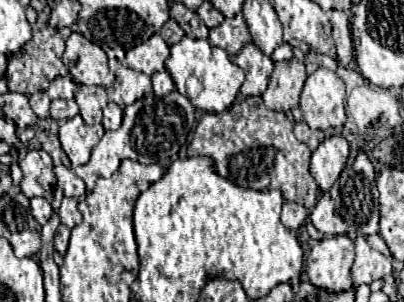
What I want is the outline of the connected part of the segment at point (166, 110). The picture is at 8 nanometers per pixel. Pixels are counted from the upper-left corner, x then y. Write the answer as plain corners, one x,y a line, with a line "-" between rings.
171,91
165,97
143,97
123,111
123,123
117,131
105,131
103,139
95,145
87,165
77,167
75,173
87,185
87,191
95,187
99,177
111,177
123,159
133,159
139,163
159,163
167,167
179,157
181,147
187,143
191,131
195,129
195,107
179,91

